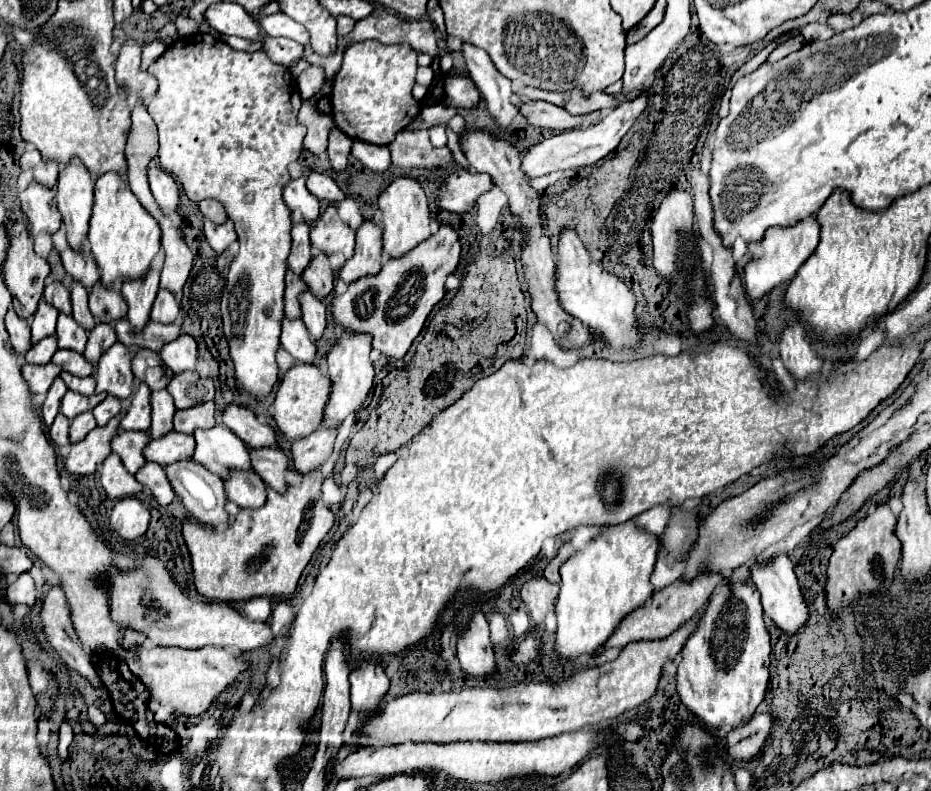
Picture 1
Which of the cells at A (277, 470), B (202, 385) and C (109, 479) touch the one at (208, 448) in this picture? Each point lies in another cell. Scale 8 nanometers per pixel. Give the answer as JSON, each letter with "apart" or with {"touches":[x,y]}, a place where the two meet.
{"A":{"touches":[250,459]},"B":"apart","C":"apart"}

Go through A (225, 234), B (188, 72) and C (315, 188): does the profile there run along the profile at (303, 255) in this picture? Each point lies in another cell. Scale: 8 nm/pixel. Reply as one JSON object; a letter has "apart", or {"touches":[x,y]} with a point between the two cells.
{"A":"apart","B":{"touches":[290,248]},"C":"apart"}

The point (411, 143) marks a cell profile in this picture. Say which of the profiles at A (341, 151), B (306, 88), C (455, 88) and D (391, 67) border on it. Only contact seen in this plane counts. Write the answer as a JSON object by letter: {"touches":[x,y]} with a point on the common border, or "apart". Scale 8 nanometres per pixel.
{"A":"apart","B":"apart","C":"apart","D":{"touches":[397,133]}}

